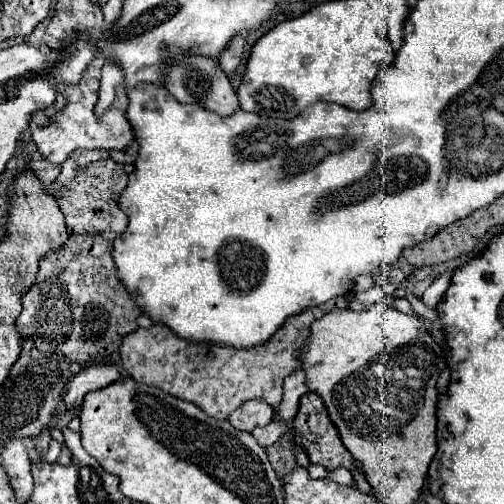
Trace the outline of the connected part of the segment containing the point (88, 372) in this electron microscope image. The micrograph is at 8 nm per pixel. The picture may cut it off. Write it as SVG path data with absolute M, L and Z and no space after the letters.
M87 365L71 379L71 383L67 385L67 391L63 395L63 401L69 409L77 409L89 391L107 387L109 383L117 381L119 377L121 377L119 365Z

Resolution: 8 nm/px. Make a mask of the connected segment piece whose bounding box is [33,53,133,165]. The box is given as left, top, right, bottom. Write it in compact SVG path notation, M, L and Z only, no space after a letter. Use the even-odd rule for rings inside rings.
M97 53L95 59L89 63L81 83L73 85L73 87L65 87L65 99L67 99L65 109L61 113L57 113L57 117L51 121L49 127L33 131L33 143L35 143L37 151L41 153L41 157L45 161L49 161L53 165L59 165L59 163L63 163L67 159L69 153L73 153L77 149L107 149L107 151L119 149L121 151L133 141L131 123L125 117L129 99L127 99L127 93L125 93L123 87L117 87L117 99L107 109L107 113L101 117L101 121L93 115L103 63L105 63L105 57L101 53Z

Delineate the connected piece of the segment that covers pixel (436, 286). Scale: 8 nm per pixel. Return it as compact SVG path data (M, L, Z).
M445 271L443 275L439 275L439 277L427 287L427 291L423 293L421 299L423 299L423 303L425 303L429 309L435 309L435 307L441 303L443 295L445 295L449 283L451 283L451 277L453 277L453 271Z

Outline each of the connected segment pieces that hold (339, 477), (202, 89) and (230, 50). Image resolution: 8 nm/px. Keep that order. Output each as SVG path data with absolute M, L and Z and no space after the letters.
M335 469L335 471L331 471L331 481L335 481L335 483L341 483L341 485L355 485L353 483L353 477L351 477L351 471L349 469Z
M191 55L185 57L181 63L175 63L175 67L171 65L165 73L165 87L169 89L169 93L179 101L179 103L195 103L199 107L205 107L217 115L229 117L237 111L239 107L239 99L235 89L231 87L229 79L225 77L225 73L219 69L217 59L207 59L201 55Z
M237 35L231 43L229 43L229 47L219 55L219 63L221 63L221 69L227 73L227 75L231 75L235 69L237 69L237 65L241 63L241 59L243 59L243 53L245 53L245 41L243 41L243 37L241 35Z

